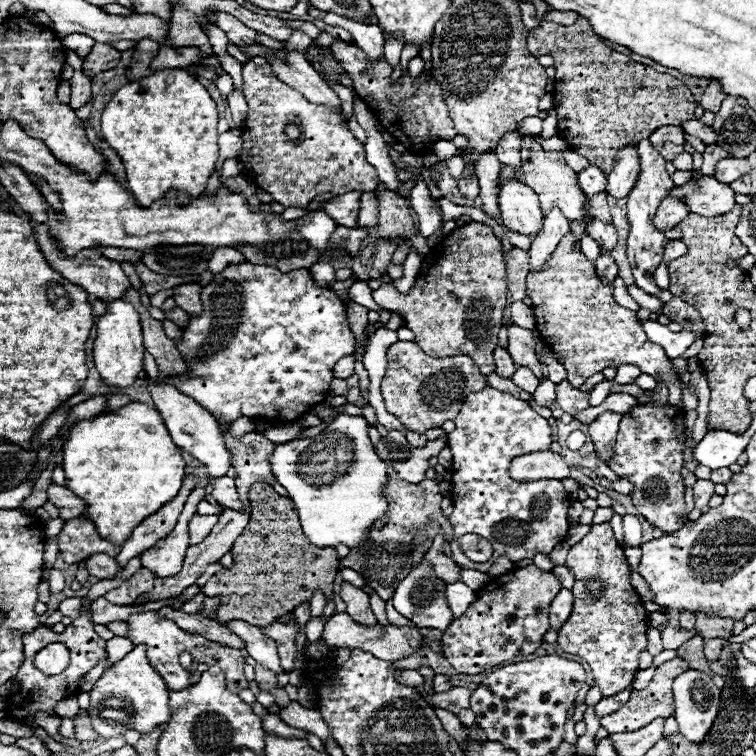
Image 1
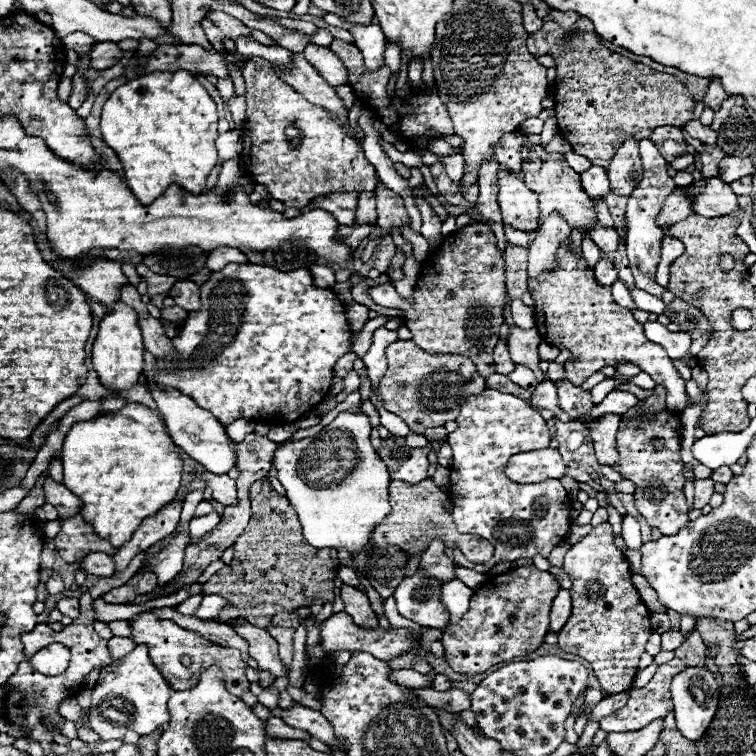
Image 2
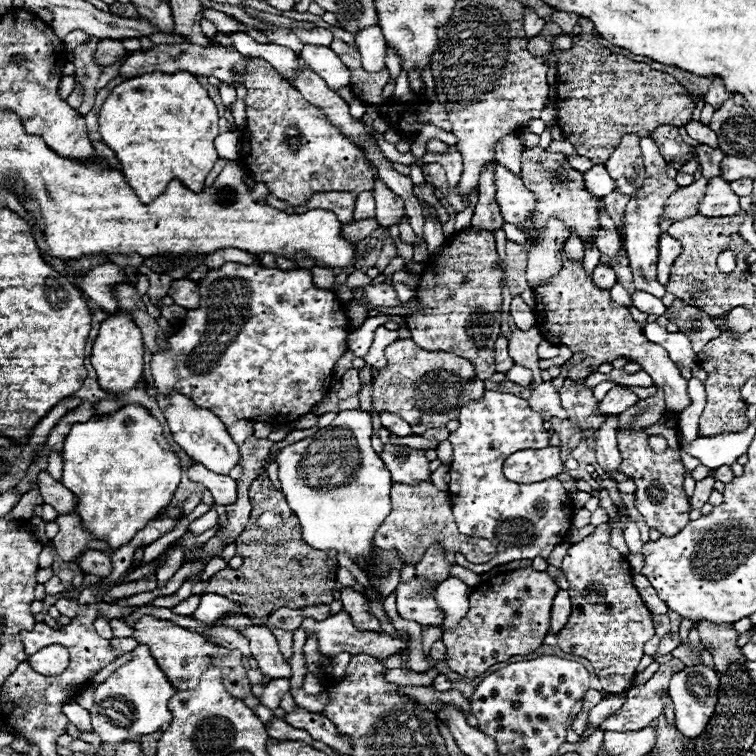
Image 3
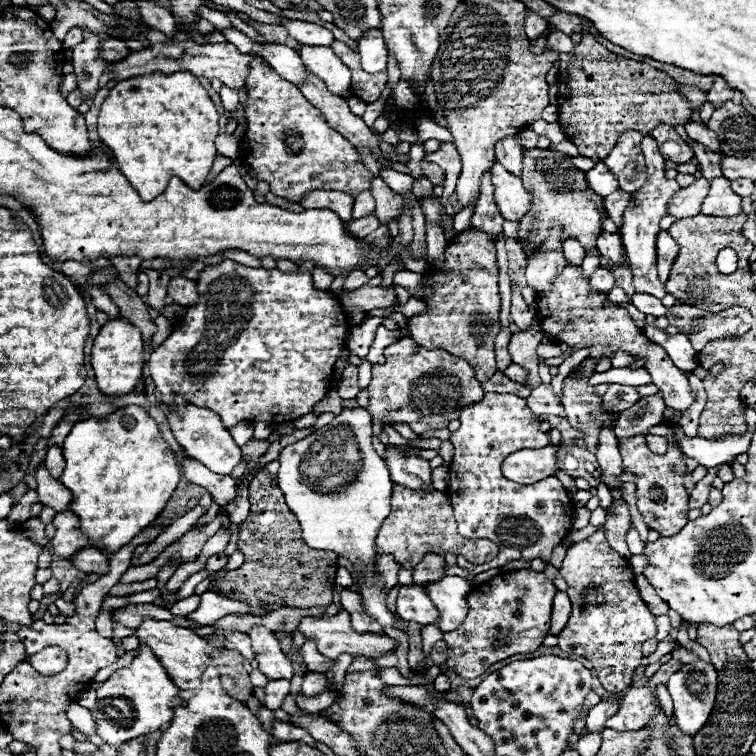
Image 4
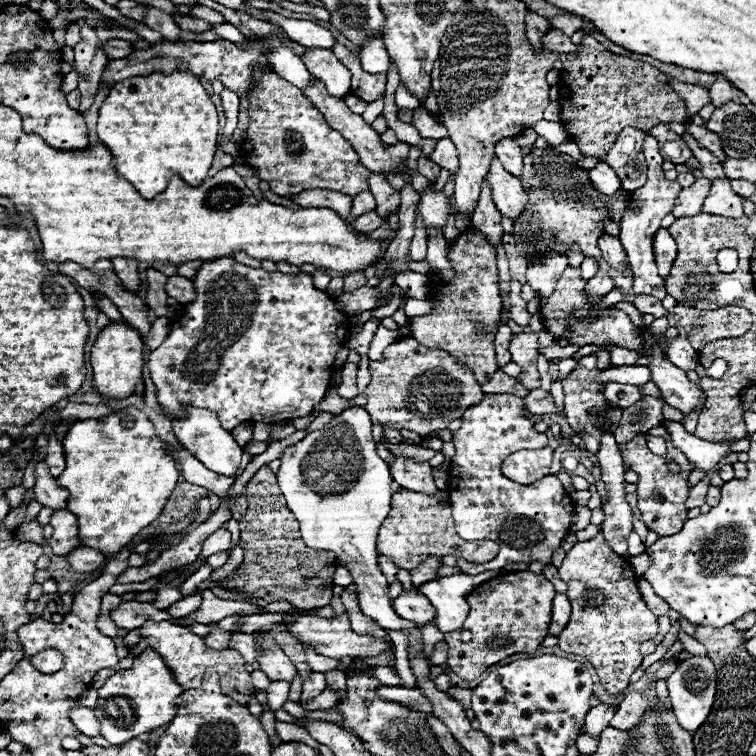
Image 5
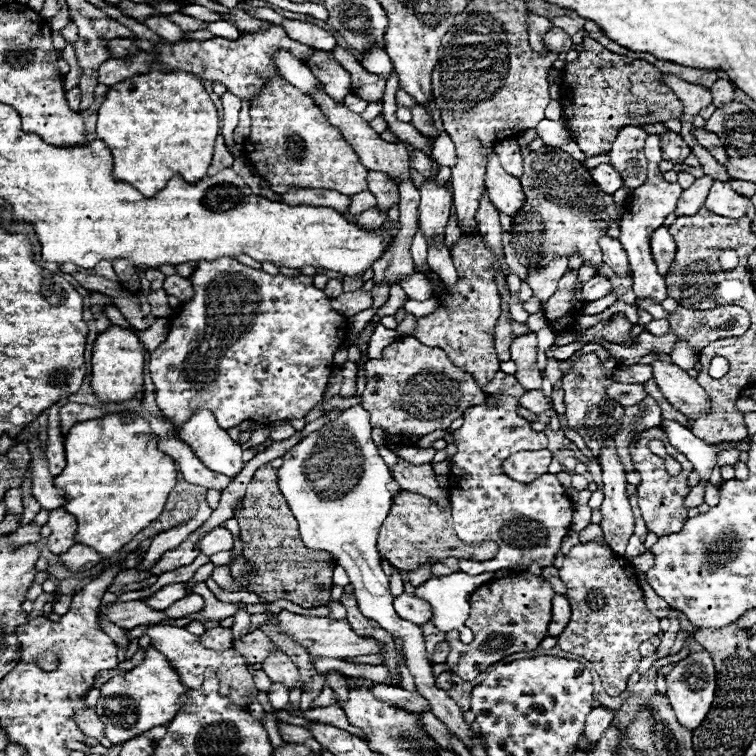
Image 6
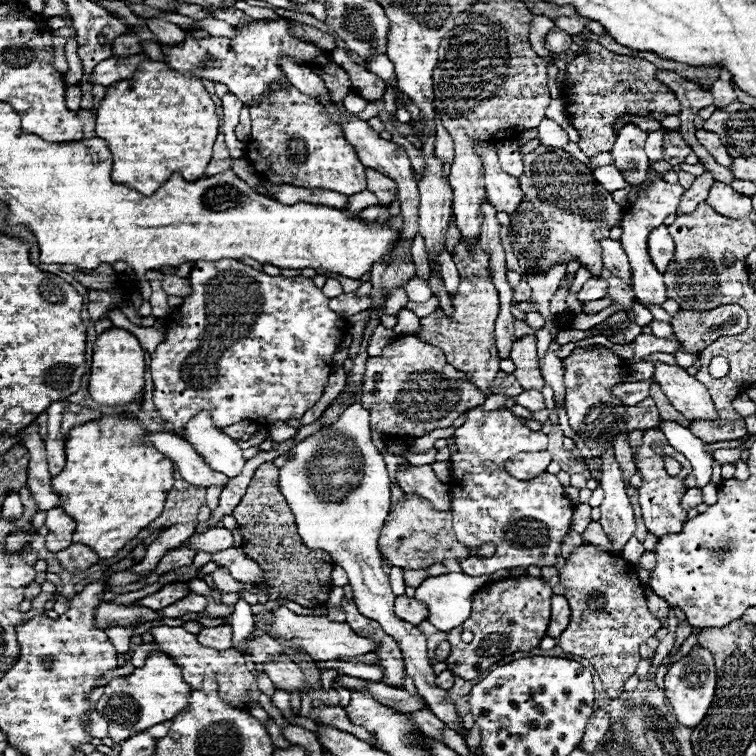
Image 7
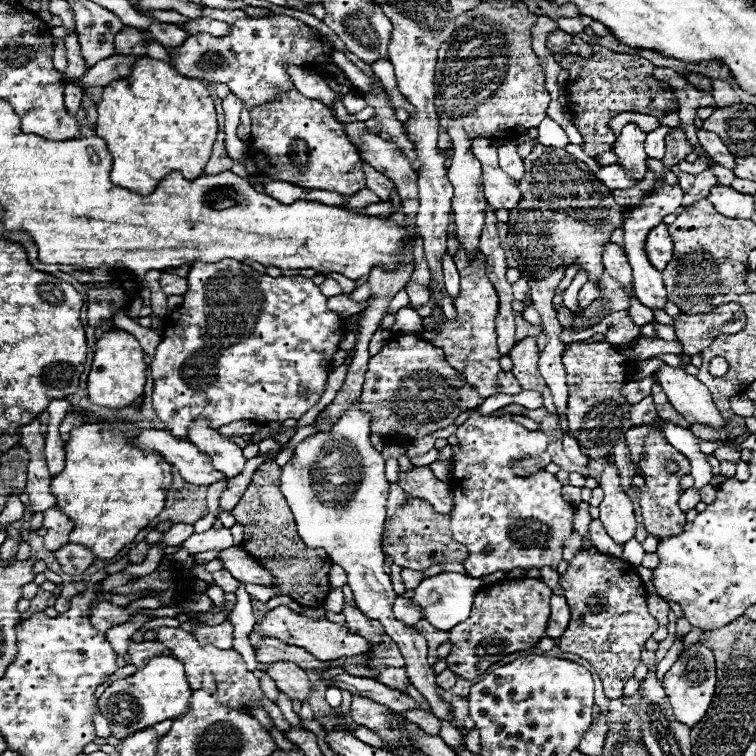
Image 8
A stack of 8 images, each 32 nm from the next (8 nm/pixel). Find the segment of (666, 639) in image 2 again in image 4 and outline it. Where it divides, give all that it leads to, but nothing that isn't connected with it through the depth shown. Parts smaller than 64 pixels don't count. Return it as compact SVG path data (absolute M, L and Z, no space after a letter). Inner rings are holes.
M662 640L662 642L658 644L658 648L656 648L656 652L648 656L648 664L652 664L652 662L658 662L658 660L660 660L664 654L668 654L668 652L670 652L674 646L676 646L676 642L668 642L668 640Z

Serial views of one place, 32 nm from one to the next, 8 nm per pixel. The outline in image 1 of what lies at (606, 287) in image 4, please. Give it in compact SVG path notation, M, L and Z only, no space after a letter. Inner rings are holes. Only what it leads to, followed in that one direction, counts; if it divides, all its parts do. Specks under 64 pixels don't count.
M602 254L602 256L596 260L596 274L598 274L600 280L604 280L604 282L614 282L614 278L618 276L618 266L616 266L616 262L614 262L608 254Z

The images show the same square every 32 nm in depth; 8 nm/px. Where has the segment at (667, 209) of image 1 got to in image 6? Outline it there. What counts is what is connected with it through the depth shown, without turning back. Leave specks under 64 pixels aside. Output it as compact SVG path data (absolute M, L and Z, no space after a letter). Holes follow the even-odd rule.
M710 176L696 178L696 182L688 190L682 192L682 196L678 200L678 206L676 206L676 216L692 216L692 214L696 214L698 208L704 204L712 182L714 180Z

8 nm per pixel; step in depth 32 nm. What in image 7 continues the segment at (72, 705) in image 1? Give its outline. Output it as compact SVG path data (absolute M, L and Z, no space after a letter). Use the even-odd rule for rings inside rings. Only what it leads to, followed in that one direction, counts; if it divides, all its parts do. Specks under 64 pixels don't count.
M92 712L88 716L88 726L90 726L90 734L94 738L106 738L108 736L108 722L98 712Z

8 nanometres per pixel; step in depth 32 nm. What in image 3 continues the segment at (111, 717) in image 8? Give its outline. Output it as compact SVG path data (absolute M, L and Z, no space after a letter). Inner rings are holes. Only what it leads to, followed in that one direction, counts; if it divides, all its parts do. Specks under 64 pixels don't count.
M140 644L134 652L132 652L132 660L118 668L112 676L106 678L106 682L96 686L96 704L102 704L104 700L114 700L114 698L122 698L128 702L128 720L126 726L104 716L104 714L94 714L92 726L98 732L98 736L104 742L112 742L112 744L122 744L126 742L130 736L144 736L144 734L152 734L156 730L160 730L164 724L168 724L172 720L172 712L168 710L168 700L172 698L172 694L176 692L176 688L168 682L166 674L160 670L160 666L156 664L156 660L150 654L150 648L146 648L144 644Z

